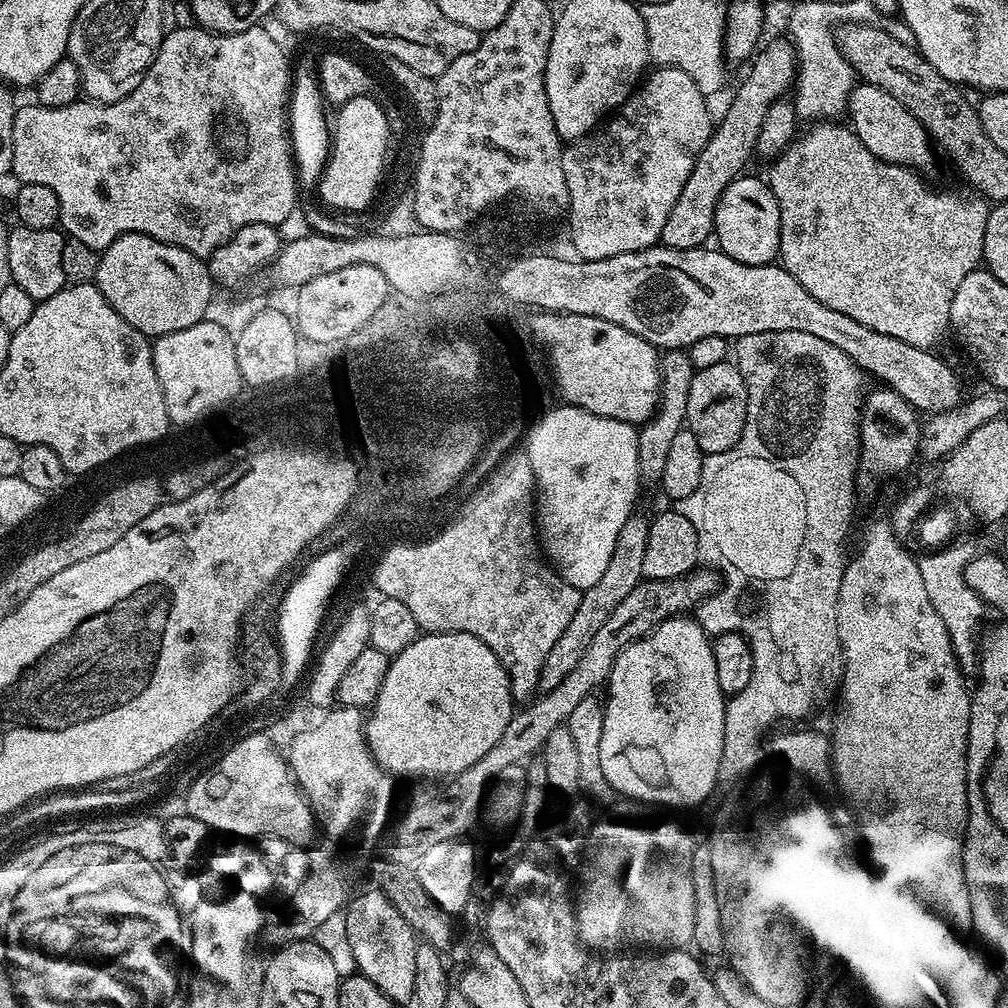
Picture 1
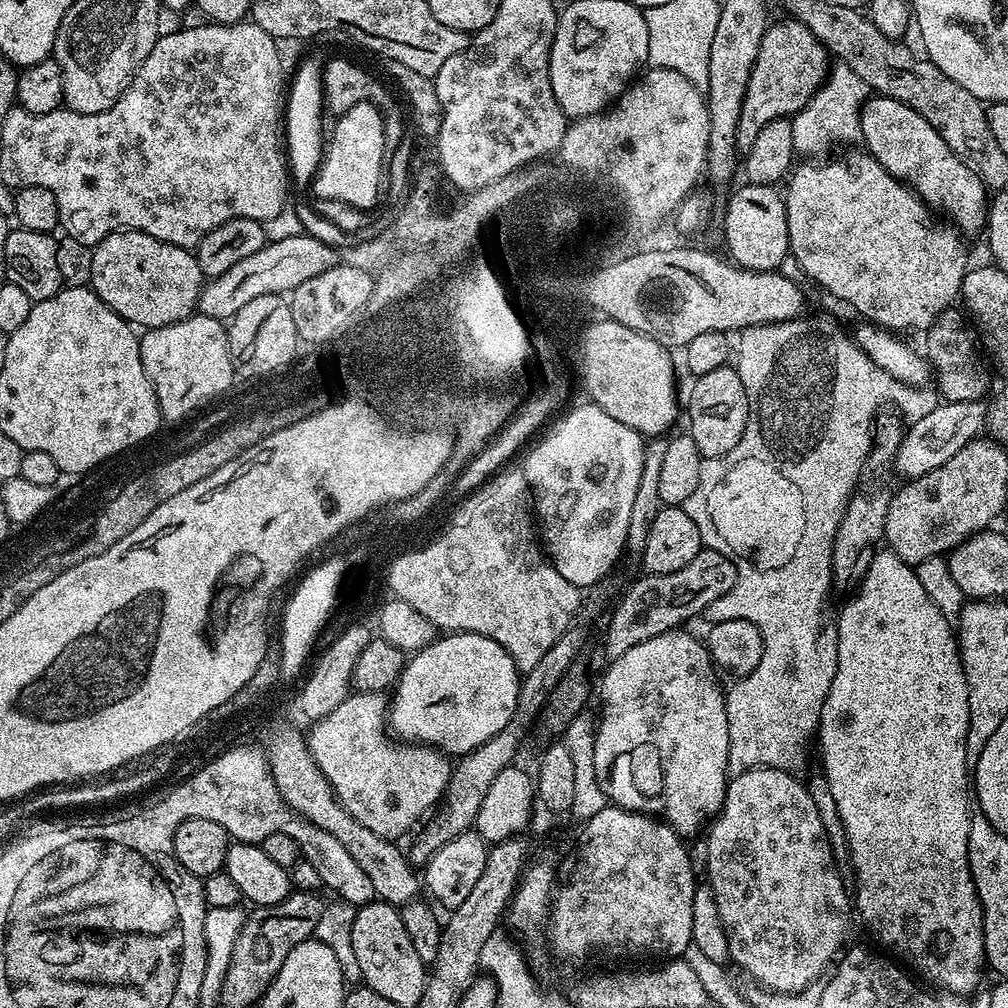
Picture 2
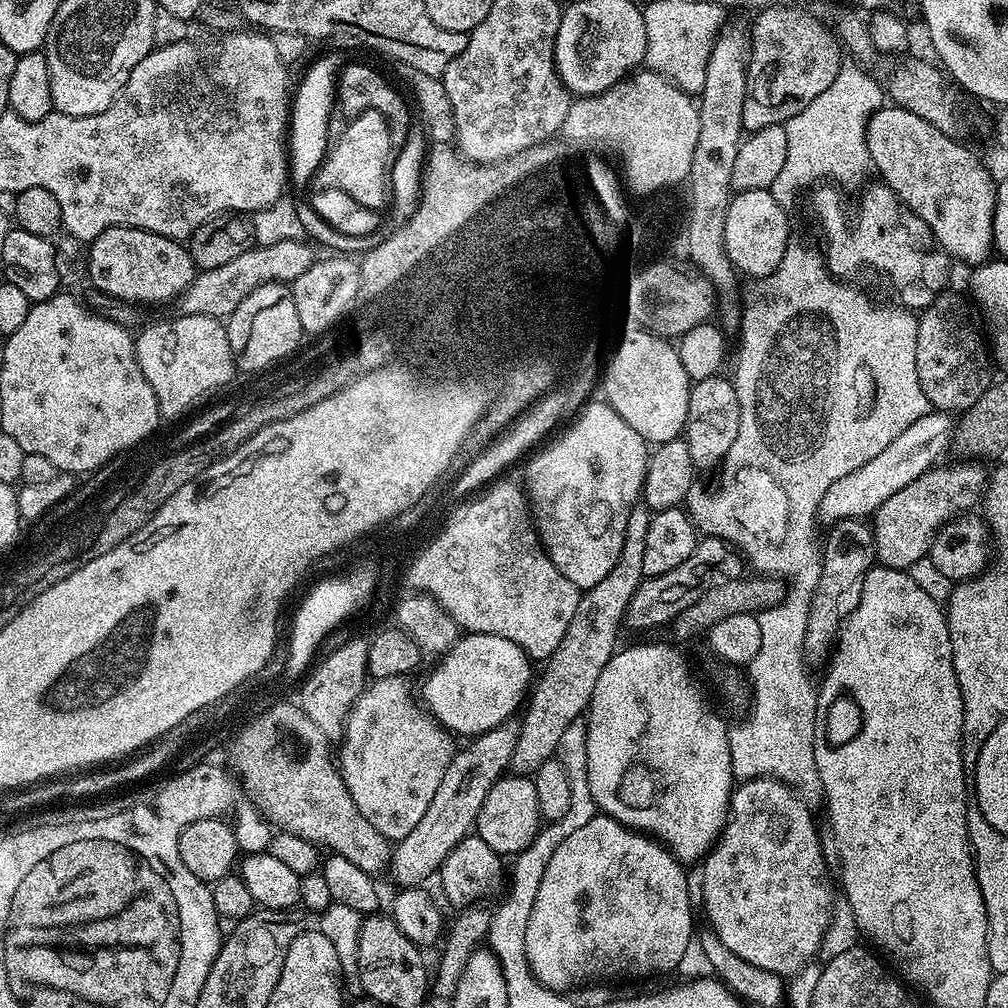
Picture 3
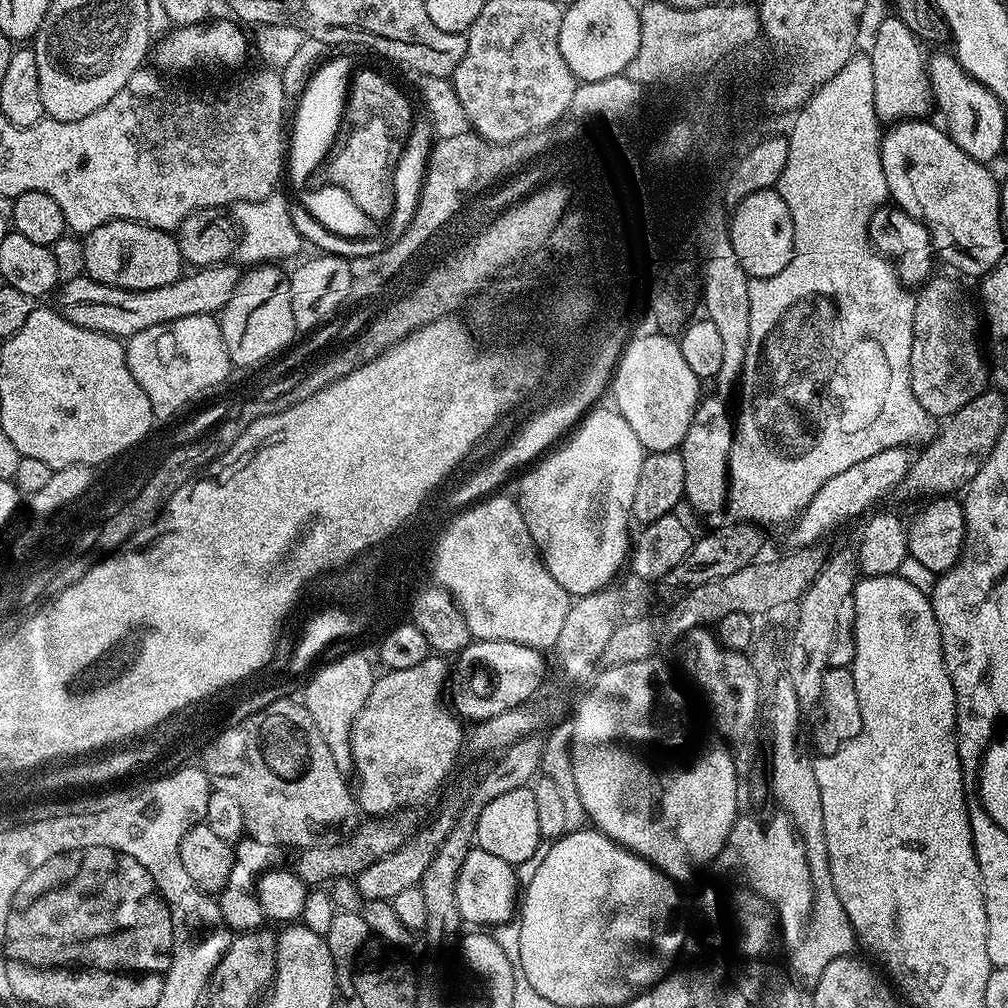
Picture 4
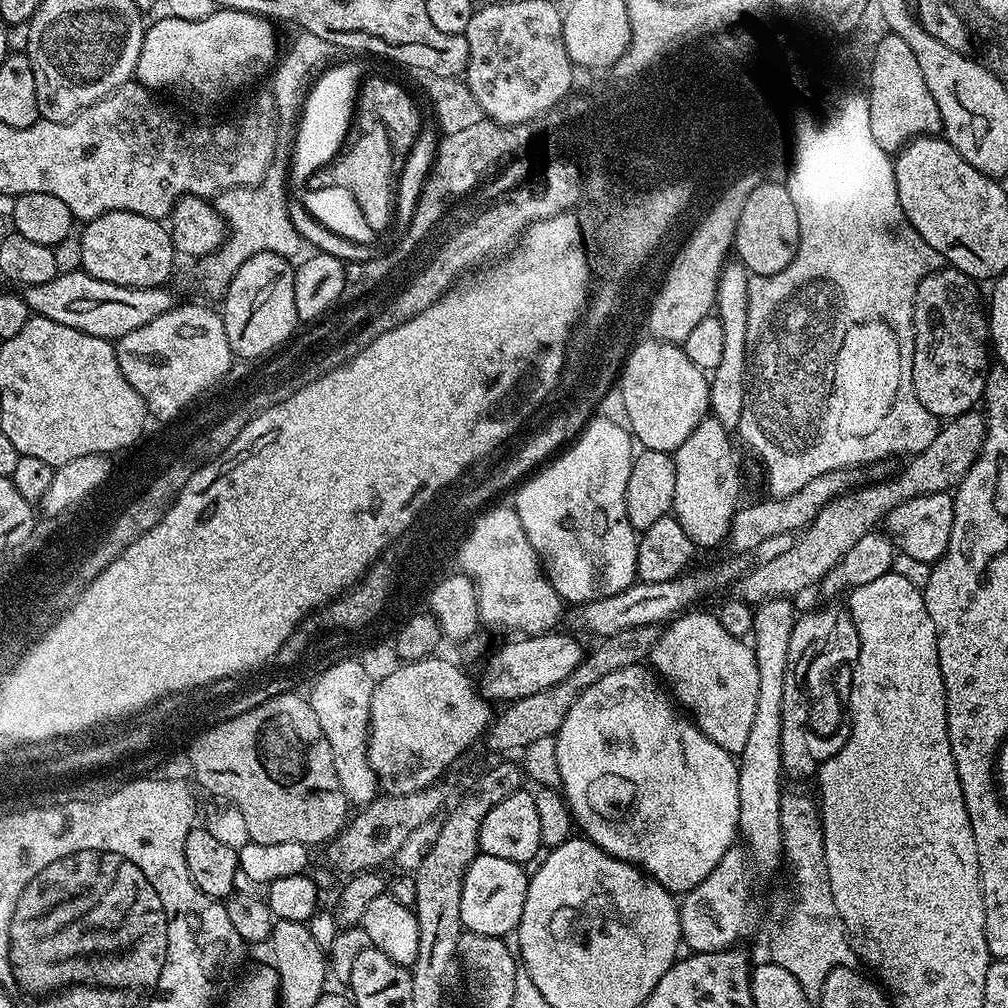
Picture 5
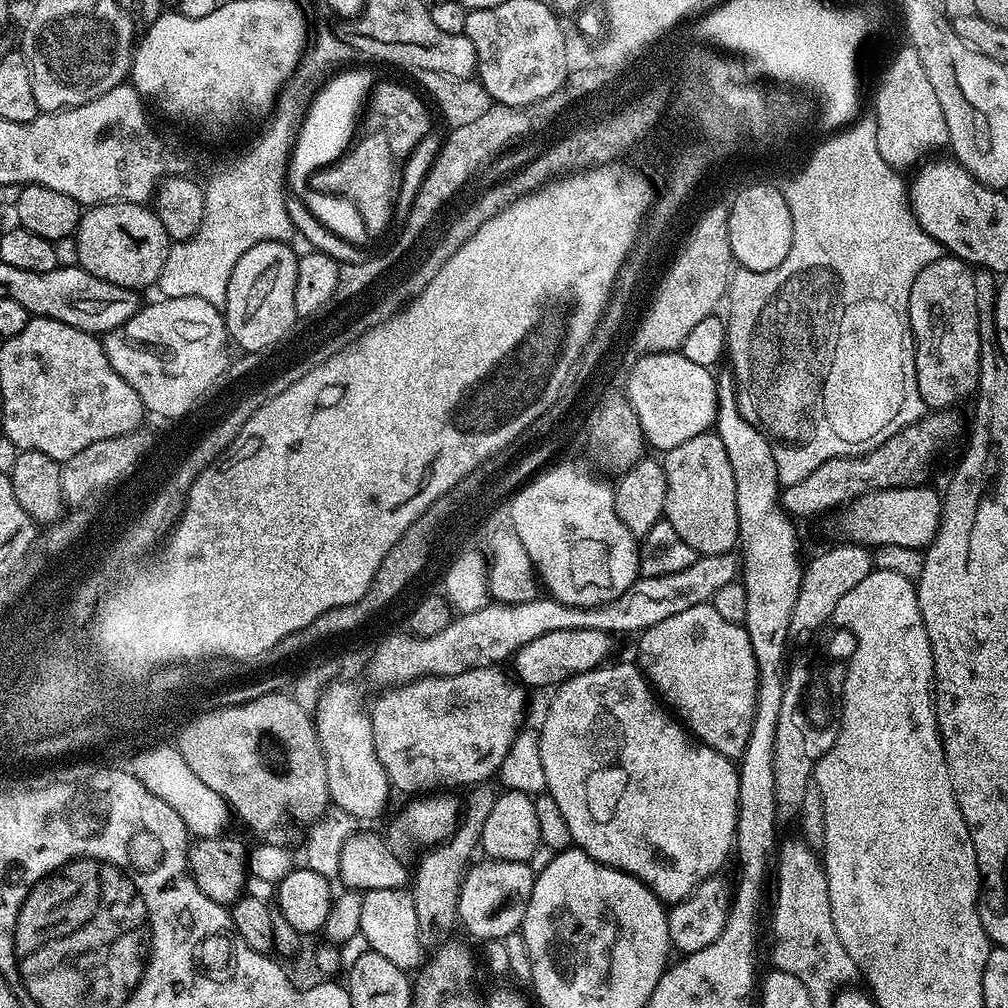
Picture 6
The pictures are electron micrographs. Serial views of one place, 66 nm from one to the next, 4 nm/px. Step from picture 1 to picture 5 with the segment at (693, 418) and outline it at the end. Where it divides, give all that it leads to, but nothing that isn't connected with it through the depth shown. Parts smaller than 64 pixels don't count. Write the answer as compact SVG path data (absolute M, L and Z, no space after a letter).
M705 418L700 421L690 438L682 442L674 453L674 502L672 512L676 521L686 530L697 549L716 548L728 539L728 531L732 529L732 519L736 509L741 507L740 500L740 464L736 461L736 452L732 449L732 440L729 429L722 426L722 422L715 418Z

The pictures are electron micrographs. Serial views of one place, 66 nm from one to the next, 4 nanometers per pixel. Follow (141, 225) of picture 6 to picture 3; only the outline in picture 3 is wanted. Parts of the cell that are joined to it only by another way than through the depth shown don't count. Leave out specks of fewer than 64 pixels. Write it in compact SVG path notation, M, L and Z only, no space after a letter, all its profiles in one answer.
M107 228L87 245L87 250L91 287L133 306L171 301L195 280L198 271L192 262L191 251L181 241L141 228Z

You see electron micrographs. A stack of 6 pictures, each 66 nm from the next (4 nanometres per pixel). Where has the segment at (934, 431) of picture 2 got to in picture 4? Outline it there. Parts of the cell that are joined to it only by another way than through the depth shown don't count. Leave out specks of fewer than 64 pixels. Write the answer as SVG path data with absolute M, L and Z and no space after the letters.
M906 446L884 450L830 478L807 504L795 523L786 530L789 530L784 538L786 548L795 550L815 547L820 542L818 540L840 525L844 519L858 516L864 511L867 513L870 506L886 494L891 495L912 466L914 454L911 452L912 450Z

